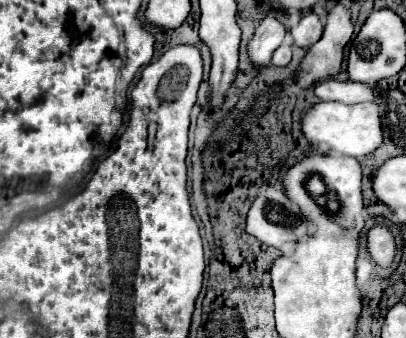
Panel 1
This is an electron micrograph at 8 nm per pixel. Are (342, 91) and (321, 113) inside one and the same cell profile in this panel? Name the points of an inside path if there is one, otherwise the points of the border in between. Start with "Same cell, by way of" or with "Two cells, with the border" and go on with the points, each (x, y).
Two cells, with the border (320, 101), (341, 102), (349, 105), (359, 104), (362, 102), (373, 102)

